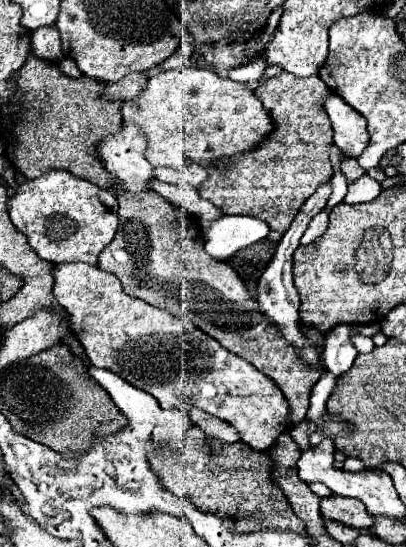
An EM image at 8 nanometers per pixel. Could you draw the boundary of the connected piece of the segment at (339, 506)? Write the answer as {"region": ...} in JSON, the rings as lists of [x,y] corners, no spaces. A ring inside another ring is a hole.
{"region":[[[339,495],[323,497],[321,513],[327,521],[339,521],[353,529],[363,529],[363,527],[373,525],[373,517],[367,513],[365,505],[361,501],[355,501],[349,497],[339,497]]]}

